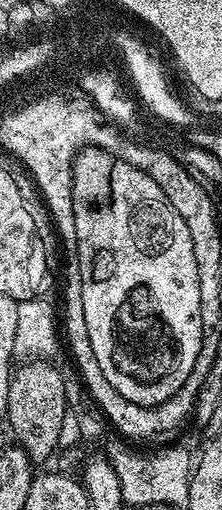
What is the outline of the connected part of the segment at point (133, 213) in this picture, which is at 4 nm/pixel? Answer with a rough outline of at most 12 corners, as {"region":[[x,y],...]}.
{"region":[[71,164],[81,307],[129,403],[205,348],[185,219],[145,171]]}

